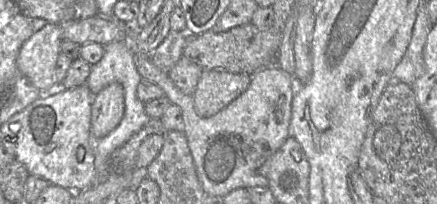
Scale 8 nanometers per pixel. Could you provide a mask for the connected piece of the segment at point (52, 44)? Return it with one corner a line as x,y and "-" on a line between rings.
47,23
33,33
19,50
19,71
41,92
48,91
56,84
54,72
62,40
61,25

